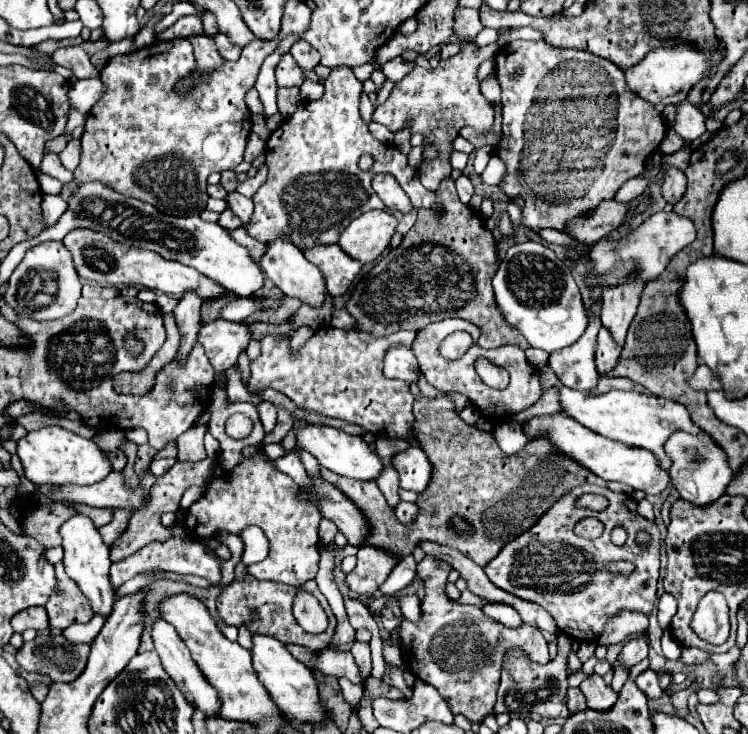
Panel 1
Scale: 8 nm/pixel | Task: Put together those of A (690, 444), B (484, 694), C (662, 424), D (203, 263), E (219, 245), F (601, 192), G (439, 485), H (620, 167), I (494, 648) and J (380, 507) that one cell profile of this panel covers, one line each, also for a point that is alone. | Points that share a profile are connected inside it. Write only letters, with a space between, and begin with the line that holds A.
A
B I
C
D E
F H
G J

